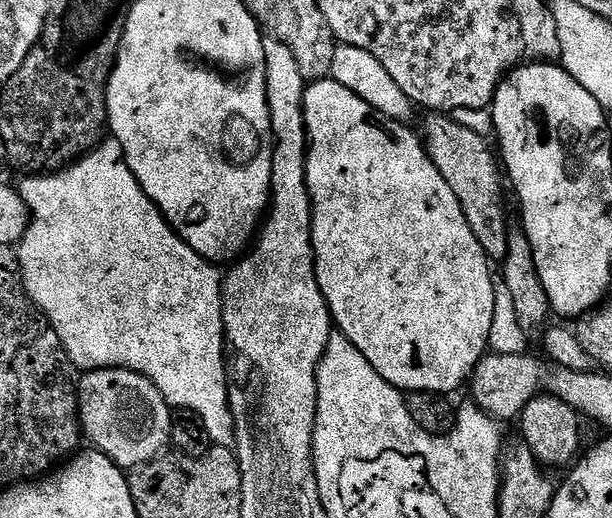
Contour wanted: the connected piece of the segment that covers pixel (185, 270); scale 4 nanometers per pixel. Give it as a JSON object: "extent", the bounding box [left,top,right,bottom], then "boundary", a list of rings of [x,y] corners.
{"extent":[16,137,234,447],"boundary":[[[112,137],[103,138],[102,142],[94,148],[93,151],[87,151],[85,155],[81,156],[76,162],[70,164],[66,168],[62,168],[57,173],[36,173],[25,176],[21,185],[18,185],[18,192],[22,200],[26,203],[31,213],[30,228],[26,230],[26,235],[22,242],[17,244],[16,252],[18,251],[18,263],[22,266],[20,270],[20,279],[26,288],[26,294],[30,296],[31,303],[46,316],[50,326],[53,327],[56,337],[60,337],[60,341],[64,345],[64,349],[68,353],[71,364],[75,368],[79,367],[79,372],[85,373],[87,371],[103,371],[106,367],[123,367],[125,371],[135,371],[144,377],[148,377],[148,381],[152,381],[156,385],[156,389],[160,389],[160,393],[164,397],[164,401],[172,409],[181,409],[184,411],[191,411],[196,413],[204,421],[204,426],[208,429],[208,437],[211,444],[219,447],[230,447],[234,441],[234,418],[230,412],[230,398],[228,397],[229,385],[226,384],[226,369],[228,366],[227,360],[224,358],[224,348],[227,346],[226,330],[224,329],[224,321],[222,320],[222,280],[224,278],[223,272],[219,270],[215,264],[210,263],[204,257],[200,257],[200,253],[196,253],[196,249],[189,247],[181,237],[170,228],[170,223],[164,216],[162,210],[155,205],[148,197],[148,193],[144,193],[144,189],[140,185],[140,181],[136,181],[136,177],[132,173],[132,169],[128,169],[128,161],[124,157],[124,149],[120,149],[120,141],[116,141]]]}

